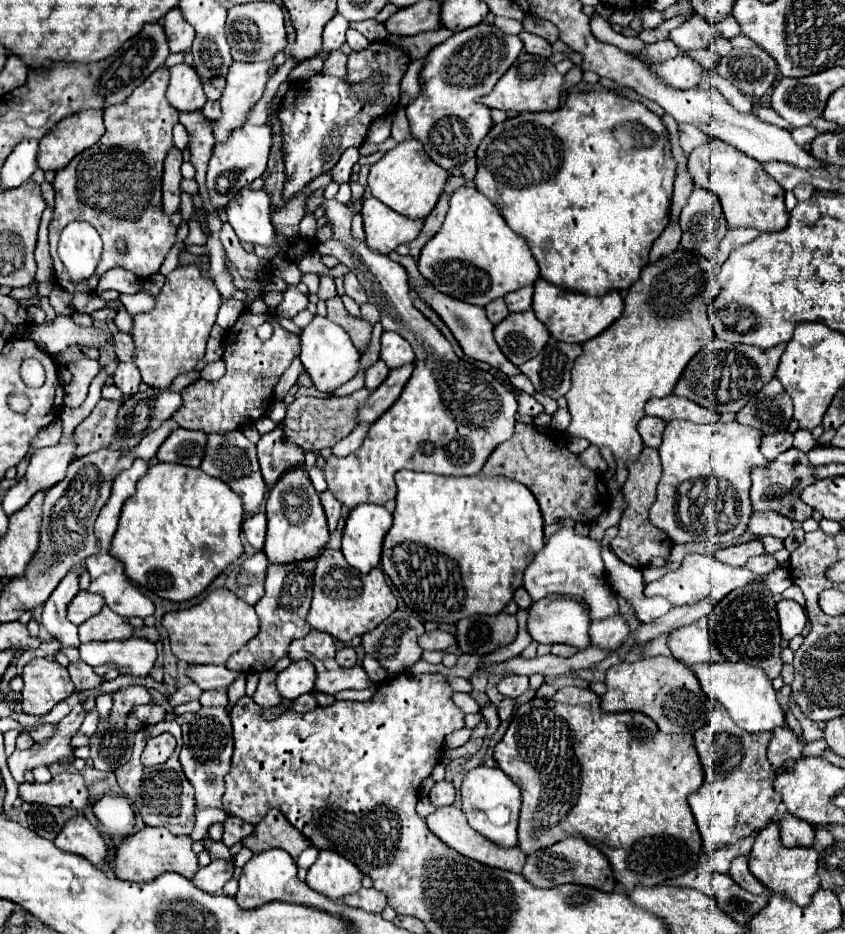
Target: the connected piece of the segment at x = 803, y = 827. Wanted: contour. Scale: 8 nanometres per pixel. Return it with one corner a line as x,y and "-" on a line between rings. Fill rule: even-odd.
784,814
780,820
780,836
784,846
794,848
794,846
804,846
812,848
814,846
814,828
798,818
792,818
790,814

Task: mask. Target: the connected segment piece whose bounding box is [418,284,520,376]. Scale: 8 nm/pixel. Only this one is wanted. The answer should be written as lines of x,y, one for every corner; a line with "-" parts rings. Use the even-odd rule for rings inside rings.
426,284
424,288
420,288
420,290
418,290
418,296
420,296
426,304
430,304
432,310
446,322
446,326
450,328
450,332
454,334
454,338
460,342
460,346
462,346
462,350
464,350
466,356
470,356
470,358
474,358
474,360
480,360
480,362
488,362
490,366
500,368
506,376
516,376
516,374
520,374
518,366
514,366
514,364
502,354
502,350
498,348
498,344
496,344
496,340
494,340
494,336
492,336
494,326
492,326
490,320
486,318
486,310
484,310
484,308
472,306
472,304
466,304
466,302
460,302
460,300
456,300
456,298
448,298
448,296
440,294
438,290
432,290
430,284

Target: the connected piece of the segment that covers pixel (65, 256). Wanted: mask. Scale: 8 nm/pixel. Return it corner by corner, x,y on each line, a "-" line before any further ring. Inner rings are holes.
72,222
62,230
58,256
72,284
82,284
94,276
102,256
100,234
88,222

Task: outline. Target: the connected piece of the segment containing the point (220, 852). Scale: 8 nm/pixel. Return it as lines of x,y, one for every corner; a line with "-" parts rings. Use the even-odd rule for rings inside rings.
206,840
206,850
210,854
212,860
226,860
226,862
232,862
232,856
228,852
228,848
222,844
222,842
212,842
212,840

